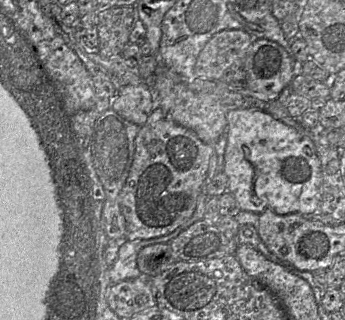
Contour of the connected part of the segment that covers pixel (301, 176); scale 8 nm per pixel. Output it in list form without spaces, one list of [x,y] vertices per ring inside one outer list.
[[[230,109],[227,122],[223,173],[227,177],[227,191],[234,196],[239,208],[258,214],[270,209],[279,215],[311,215],[320,203],[322,184],[321,164],[311,139],[266,111]]]

